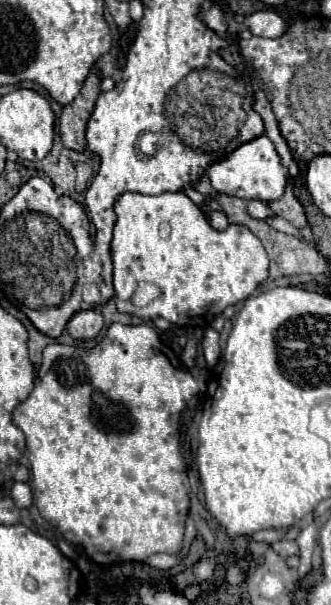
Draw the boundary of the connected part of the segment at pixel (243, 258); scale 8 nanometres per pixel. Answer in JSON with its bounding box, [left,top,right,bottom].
[112,192,268,328]

